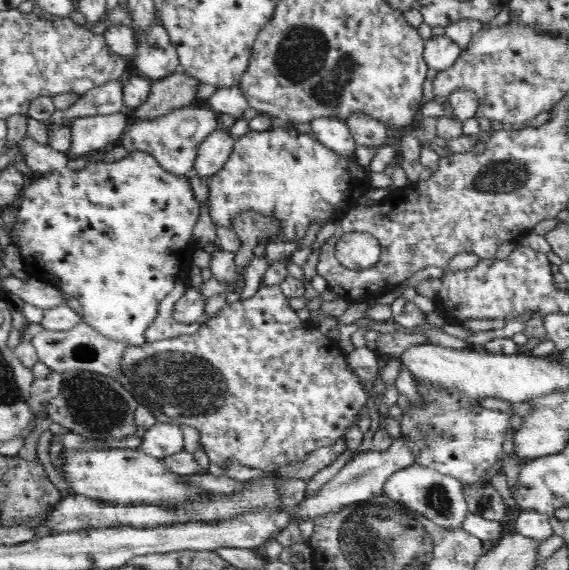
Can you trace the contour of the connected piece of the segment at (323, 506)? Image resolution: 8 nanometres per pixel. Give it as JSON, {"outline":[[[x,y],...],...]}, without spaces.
{"outline":[[[400,434],[393,439],[391,445],[382,451],[366,450],[347,460],[342,470],[329,482],[325,483],[321,490],[313,497],[302,501],[298,506],[297,520],[302,516],[317,518],[323,513],[342,509],[345,505],[369,500],[371,497],[382,496],[383,485],[390,475],[394,475],[398,469],[404,469],[416,464],[416,452],[412,450],[406,434]]]}

